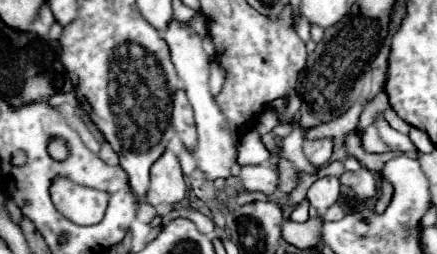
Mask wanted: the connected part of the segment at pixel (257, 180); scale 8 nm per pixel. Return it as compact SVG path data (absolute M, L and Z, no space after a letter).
M259 164L259 166L243 166L239 172L239 178L241 178L245 190L251 190L251 192L257 190L257 192L271 196L277 190L279 174L277 174L277 170L269 168L267 164Z

